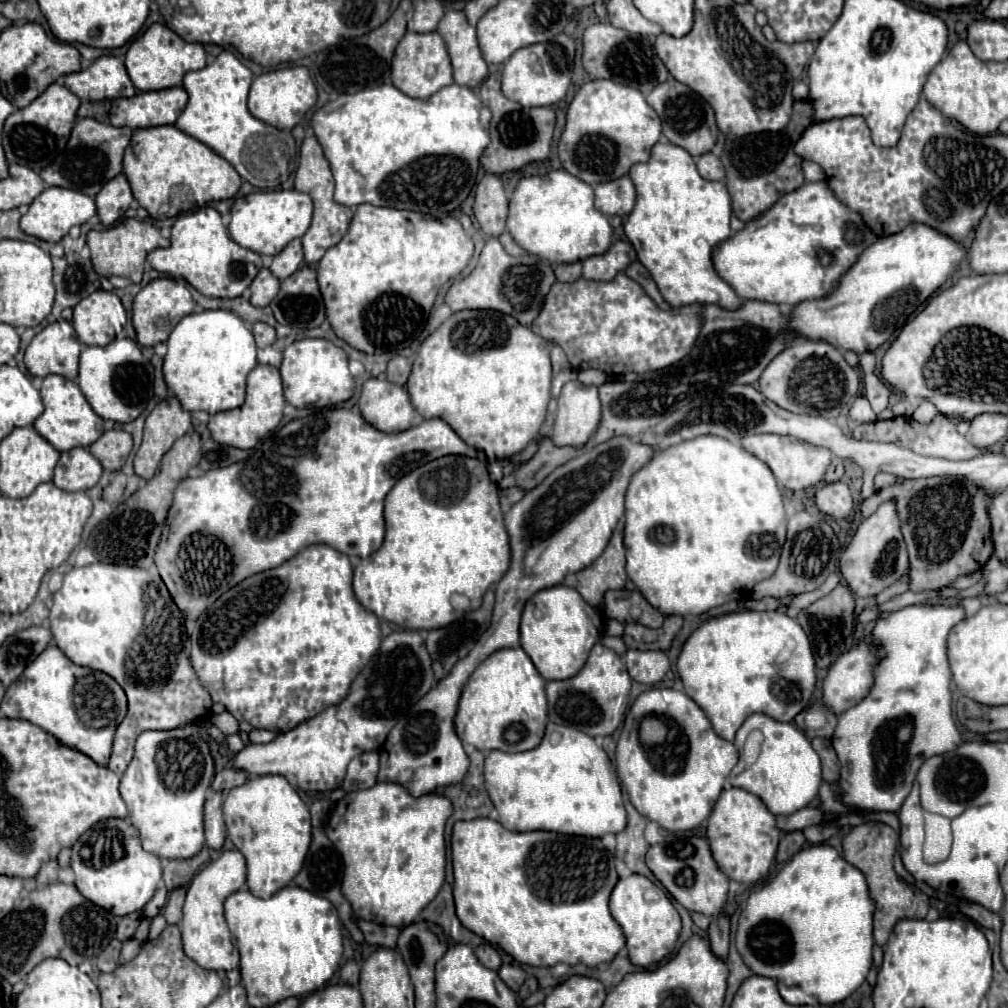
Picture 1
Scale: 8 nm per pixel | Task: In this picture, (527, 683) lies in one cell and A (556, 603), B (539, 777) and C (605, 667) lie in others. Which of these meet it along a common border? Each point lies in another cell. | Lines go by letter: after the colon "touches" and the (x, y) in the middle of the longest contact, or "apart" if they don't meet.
A: touches (532, 663)
B: touches (523, 750)
C: touches (545, 694)

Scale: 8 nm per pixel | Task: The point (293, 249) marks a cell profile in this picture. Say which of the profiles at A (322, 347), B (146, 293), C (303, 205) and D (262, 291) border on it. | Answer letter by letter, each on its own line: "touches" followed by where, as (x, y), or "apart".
A: apart
B: apart
C: touches (285, 246)
D: touches (272, 273)

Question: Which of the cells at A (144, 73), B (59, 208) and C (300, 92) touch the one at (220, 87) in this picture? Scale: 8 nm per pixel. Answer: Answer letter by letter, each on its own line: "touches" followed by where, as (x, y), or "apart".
A: touches (193, 70)
B: apart
C: touches (256, 117)

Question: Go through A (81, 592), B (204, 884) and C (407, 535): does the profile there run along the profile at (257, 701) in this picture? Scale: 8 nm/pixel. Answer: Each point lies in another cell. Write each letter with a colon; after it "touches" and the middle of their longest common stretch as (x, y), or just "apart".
A: touches (198, 676)
B: apart
C: touches (355, 594)

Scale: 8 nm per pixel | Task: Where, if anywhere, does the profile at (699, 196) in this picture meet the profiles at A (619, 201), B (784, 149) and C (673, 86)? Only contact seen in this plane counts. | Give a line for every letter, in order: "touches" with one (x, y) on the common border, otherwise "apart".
A: touches (635, 194)
B: touches (729, 196)
C: touches (680, 146)

